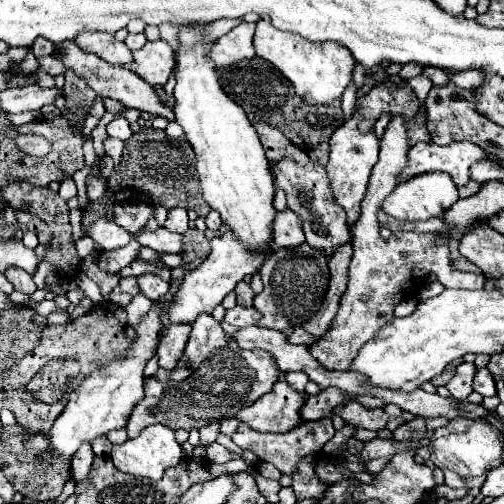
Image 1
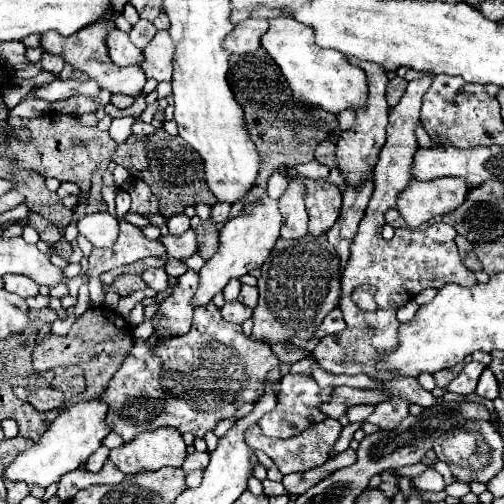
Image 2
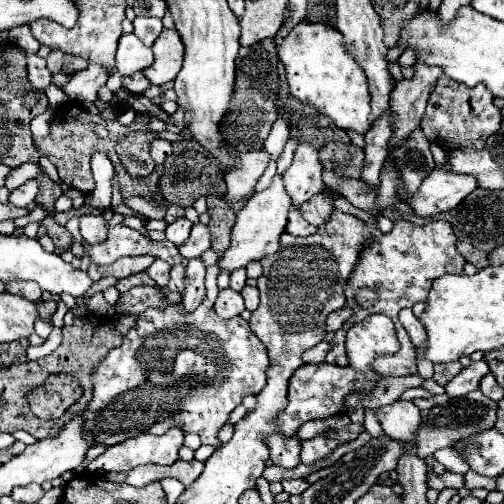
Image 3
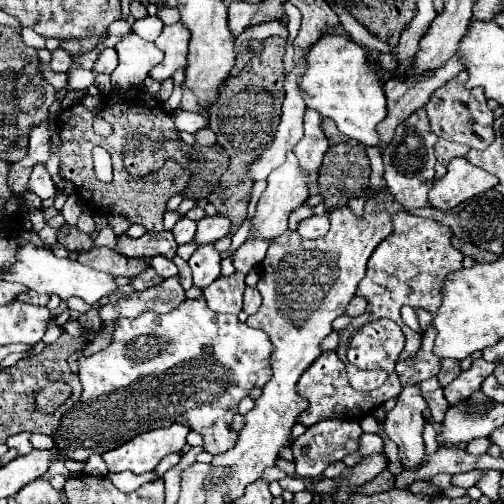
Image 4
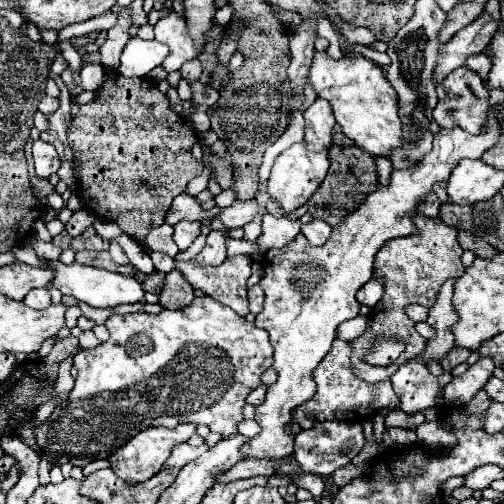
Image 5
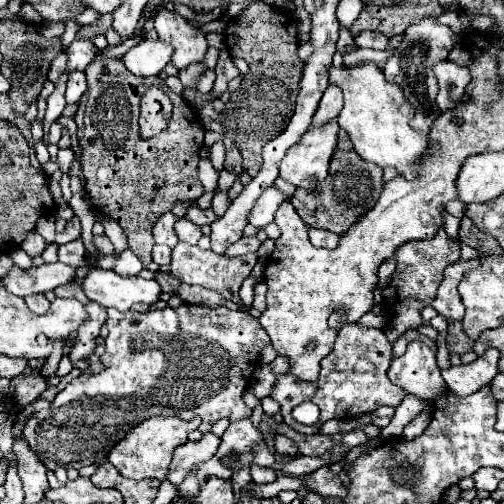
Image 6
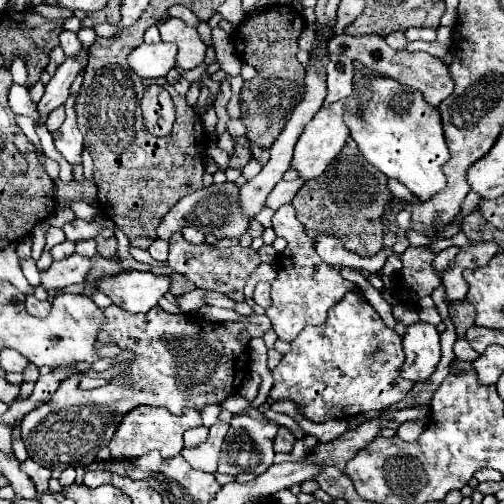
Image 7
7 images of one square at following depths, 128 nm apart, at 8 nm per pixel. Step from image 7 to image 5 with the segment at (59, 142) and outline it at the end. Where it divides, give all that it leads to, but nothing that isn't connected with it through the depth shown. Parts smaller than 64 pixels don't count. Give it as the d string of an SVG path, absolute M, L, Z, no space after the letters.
M86 64L84 68L82 68L82 72L80 72L80 86L84 88L84 90L90 90L90 92L96 92L98 88L100 88L100 84L104 82L104 76L106 76L106 72L102 70L102 66L100 64Z

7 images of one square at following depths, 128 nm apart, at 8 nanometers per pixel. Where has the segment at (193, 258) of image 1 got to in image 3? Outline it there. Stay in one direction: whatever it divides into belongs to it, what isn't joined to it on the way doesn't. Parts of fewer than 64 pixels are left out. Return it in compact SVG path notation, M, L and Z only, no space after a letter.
M208 196L208 214L210 214L208 228L212 232L210 248L220 256L230 246L230 230L234 226L236 214L232 212L230 204L224 202L224 198L216 198L216 196Z

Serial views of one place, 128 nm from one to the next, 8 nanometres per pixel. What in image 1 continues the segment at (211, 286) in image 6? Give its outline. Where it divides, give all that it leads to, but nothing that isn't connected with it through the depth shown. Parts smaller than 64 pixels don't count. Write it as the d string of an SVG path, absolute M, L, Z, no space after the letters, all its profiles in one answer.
M234 306L232 310L226 310L224 322L232 324L234 328L244 328L244 326L254 326L260 320L260 312L252 306L252 308L244 308L244 306Z

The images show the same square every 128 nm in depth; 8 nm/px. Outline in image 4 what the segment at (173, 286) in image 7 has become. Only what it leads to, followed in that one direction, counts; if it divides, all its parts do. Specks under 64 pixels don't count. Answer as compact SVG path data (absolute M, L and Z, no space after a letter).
M149 267L138 276L134 276L134 278L132 278L132 282L130 282L130 286L132 286L134 290L146 290L146 288L150 288L150 286L158 284L160 280L162 280L162 278L158 278L155 270Z

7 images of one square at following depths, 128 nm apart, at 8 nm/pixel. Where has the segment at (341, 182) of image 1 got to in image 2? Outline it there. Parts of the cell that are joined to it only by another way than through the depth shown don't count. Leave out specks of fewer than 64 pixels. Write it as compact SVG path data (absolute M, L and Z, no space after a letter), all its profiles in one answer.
M348 58L350 64L360 66L366 72L368 78L368 104L364 106L364 112L356 112L356 126L352 130L342 132L342 136L336 142L336 160L338 160L338 170L344 176L344 182L352 188L360 188L360 180L368 176L368 172L374 170L378 162L378 154L384 146L386 140L386 124L388 124L388 102L386 102L386 84L388 76L386 70L380 64L374 62L364 62L358 58Z

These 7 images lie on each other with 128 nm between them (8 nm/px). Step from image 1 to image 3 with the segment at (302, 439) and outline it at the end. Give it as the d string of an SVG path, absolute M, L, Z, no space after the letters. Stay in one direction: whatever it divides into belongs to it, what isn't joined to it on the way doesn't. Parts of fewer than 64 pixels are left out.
M272 434L264 438L269 447L270 459L275 465L293 469L300 464L300 438L298 436L280 436Z

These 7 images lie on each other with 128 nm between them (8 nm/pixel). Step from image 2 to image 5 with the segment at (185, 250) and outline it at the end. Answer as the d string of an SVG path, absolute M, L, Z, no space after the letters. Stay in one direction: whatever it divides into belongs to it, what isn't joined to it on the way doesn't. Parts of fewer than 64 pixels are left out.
M248 200L248 202L234 202L232 206L224 208L218 214L218 220L230 230L230 228L238 228L248 224L258 212L258 202L256 200Z

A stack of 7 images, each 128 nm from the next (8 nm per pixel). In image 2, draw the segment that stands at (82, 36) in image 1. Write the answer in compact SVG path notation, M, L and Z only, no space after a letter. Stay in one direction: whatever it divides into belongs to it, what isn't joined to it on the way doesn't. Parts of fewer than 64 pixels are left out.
M112 30L106 36L108 44L108 56L116 66L132 66L132 64L142 64L144 56L142 52L128 40L128 34L120 30Z

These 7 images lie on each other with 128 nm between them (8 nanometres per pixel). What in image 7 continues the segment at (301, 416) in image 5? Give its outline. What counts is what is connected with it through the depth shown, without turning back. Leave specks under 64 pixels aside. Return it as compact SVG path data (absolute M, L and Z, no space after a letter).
M348 292L336 306L330 308L328 320L322 326L306 326L300 336L292 342L292 350L282 358L282 362L272 370L274 386L270 390L272 400L292 400L300 414L310 422L322 424L328 420L348 420L352 416L370 412L370 410L386 410L398 404L414 384L410 380L400 378L400 366L404 362L402 338L396 330L390 330L380 314L368 304L360 302L358 292Z

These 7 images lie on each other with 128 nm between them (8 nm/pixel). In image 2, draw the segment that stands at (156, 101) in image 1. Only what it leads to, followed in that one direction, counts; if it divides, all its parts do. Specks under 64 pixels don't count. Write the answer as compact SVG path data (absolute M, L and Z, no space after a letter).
M102 20L98 24L90 24L90 26L82 28L74 36L60 36L58 32L46 32L46 34L42 34L42 48L48 54L56 54L56 56L64 58L64 62L68 62L72 68L86 72L92 80L96 80L100 84L102 90L108 90L110 94L126 94L126 96L136 98L142 94L146 76L140 68L120 68L120 66L112 64L106 44L104 44L104 36L108 30L114 30L114 28L116 26L112 20Z

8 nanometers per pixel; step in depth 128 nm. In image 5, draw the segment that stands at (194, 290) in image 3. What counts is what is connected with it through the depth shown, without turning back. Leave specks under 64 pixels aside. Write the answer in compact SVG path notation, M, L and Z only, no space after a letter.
M210 232L206 238L206 246L204 250L192 258L192 262L196 264L204 264L204 266L216 266L222 264L226 260L226 238L228 234L222 232Z

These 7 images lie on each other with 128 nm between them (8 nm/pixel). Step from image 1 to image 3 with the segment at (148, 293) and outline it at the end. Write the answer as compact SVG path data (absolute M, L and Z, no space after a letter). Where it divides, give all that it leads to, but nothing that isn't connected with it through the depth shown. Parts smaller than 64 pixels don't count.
M154 260L154 264L146 272L156 282L156 286L166 286L168 276L170 276L170 264L164 260Z

